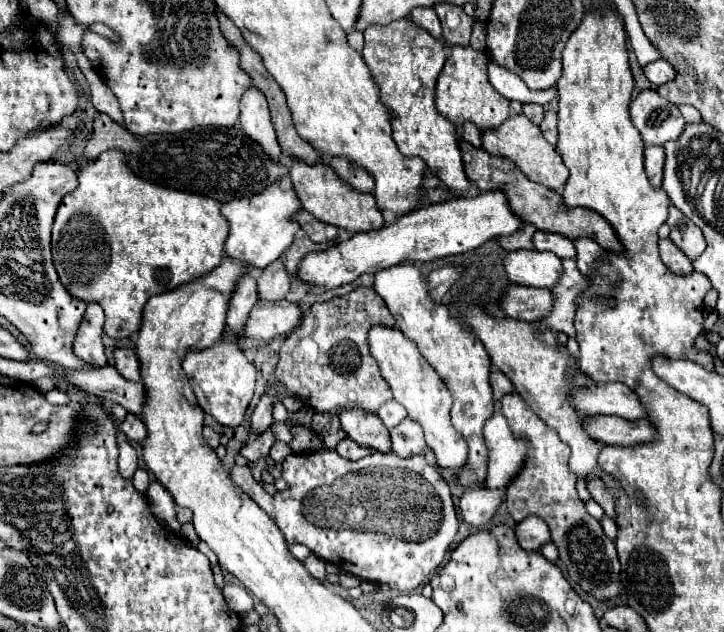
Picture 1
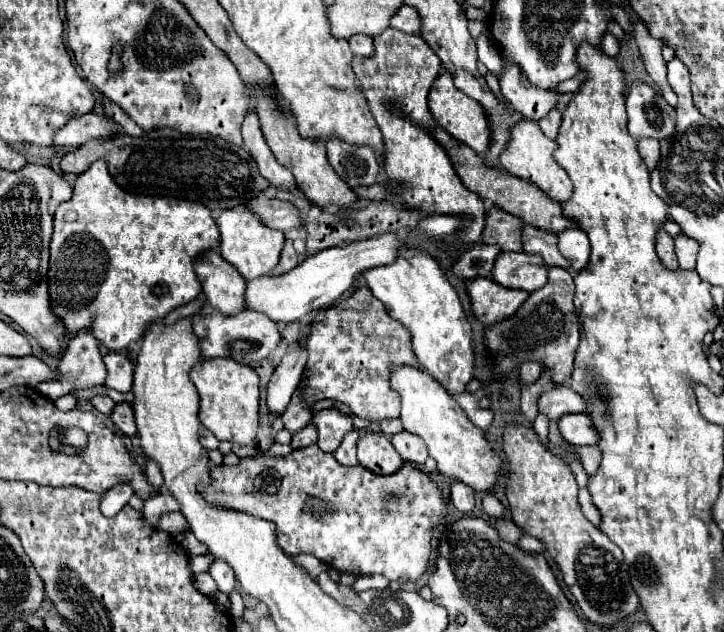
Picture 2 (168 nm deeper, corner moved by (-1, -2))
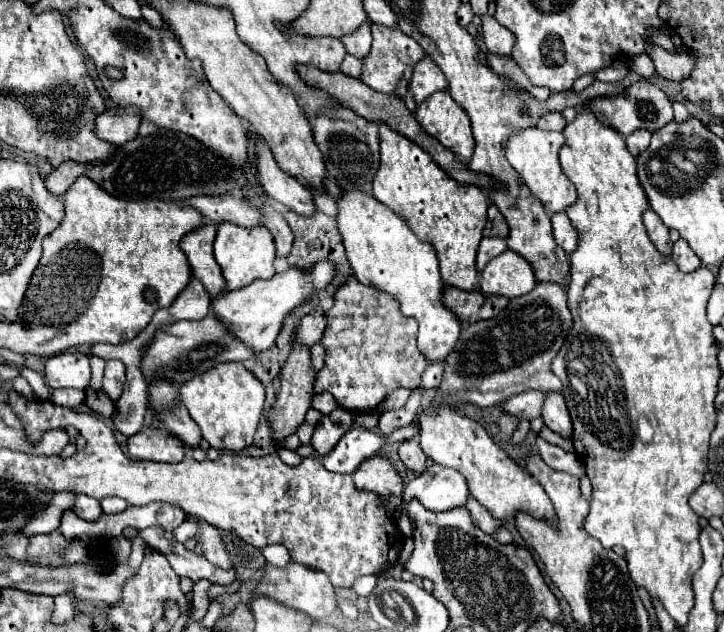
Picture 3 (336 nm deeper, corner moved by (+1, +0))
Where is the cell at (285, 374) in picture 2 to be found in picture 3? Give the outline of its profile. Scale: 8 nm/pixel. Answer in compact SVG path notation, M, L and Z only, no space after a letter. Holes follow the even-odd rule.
M313 308L299 324L297 332L295 332L295 342L299 344L305 344L305 346L313 346L315 342L321 340L323 332L325 332L325 326L327 326L327 318L325 318L325 312L323 308Z

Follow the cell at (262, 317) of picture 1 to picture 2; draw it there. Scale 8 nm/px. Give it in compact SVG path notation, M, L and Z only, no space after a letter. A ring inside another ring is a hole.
M245 310L235 316L223 316L219 312L201 314L193 320L193 326L195 326L195 334L201 340L203 358L225 356L225 358L235 358L237 362L249 364L249 366L267 358L281 340L281 330L277 322L273 322L267 314L261 314L255 310Z

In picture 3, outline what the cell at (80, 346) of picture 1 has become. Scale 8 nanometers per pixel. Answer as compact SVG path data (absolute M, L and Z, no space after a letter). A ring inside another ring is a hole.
M65 352L49 358L45 364L46 382L51 388L85 390L91 380L89 356L81 352Z

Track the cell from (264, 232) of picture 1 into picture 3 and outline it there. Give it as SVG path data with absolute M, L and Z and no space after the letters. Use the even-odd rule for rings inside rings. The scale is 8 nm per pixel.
M219 224L217 228L217 238L213 244L213 254L217 264L221 266L223 278L225 278L225 290L239 290L247 284L251 284L253 280L267 280L275 274L273 270L273 260L275 260L275 244L273 244L273 236L271 232L267 232L267 228L263 226L255 226L255 228L239 228L235 224Z

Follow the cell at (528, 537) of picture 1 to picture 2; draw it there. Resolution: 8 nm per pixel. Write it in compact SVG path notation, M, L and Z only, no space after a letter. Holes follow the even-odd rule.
M497 520L495 522L495 528L499 530L499 534L501 534L501 538L505 538L507 542L511 542L511 544L517 544L519 542L519 538L521 536L525 536L525 532L523 532L523 528L519 528L513 520Z

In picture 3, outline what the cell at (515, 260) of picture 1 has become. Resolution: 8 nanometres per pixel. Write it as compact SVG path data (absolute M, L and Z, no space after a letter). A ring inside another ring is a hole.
M511 250L491 258L481 272L481 292L485 296L507 296L513 300L529 294L535 286L537 280L531 272L531 266Z

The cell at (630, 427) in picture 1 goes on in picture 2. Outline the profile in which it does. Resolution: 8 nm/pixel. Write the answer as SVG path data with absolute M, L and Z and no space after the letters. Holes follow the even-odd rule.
M567 414L559 420L559 430L565 436L565 440L569 440L575 446L599 442L599 432L593 426L593 420L585 418L585 414Z

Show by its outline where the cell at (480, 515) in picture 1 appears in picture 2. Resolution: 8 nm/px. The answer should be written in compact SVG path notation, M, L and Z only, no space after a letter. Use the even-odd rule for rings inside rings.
M453 482L451 484L451 500L453 500L455 508L463 514L471 514L473 508L475 508L475 492L467 484Z

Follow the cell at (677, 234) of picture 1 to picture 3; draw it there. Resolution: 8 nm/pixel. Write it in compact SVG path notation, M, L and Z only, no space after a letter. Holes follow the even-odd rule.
M677 240L673 244L671 258L681 272L691 272L691 270L697 270L701 266L701 260L695 256L695 252L689 248L689 244L685 240Z

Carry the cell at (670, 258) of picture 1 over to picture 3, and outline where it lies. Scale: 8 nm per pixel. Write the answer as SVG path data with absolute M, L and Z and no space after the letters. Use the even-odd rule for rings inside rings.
M645 210L643 212L643 224L647 228L647 234L649 234L649 240L655 244L655 248L665 254L665 256L671 256L671 240L669 240L669 230L667 226L659 220L659 216L655 216L655 212L651 210Z

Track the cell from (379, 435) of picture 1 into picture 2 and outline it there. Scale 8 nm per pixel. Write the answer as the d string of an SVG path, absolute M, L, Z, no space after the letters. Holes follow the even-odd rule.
M359 432L357 440L357 460L361 466L377 474L393 474L401 468L403 460L393 448L391 440L381 432Z

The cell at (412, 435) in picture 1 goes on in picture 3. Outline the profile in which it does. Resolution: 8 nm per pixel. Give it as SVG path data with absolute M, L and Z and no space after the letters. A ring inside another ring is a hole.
M417 438L399 444L399 458L401 458L401 462L403 462L411 472L415 472L415 474L421 474L421 472L425 470L425 460L427 460L427 456L425 456L425 452L421 450Z

